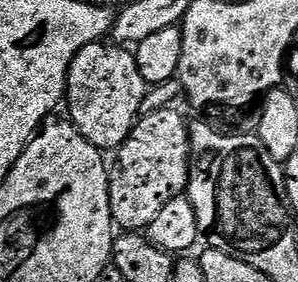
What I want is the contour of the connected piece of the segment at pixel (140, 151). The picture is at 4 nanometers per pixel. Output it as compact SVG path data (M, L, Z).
M175 110L146 114L136 121L130 136L119 145L115 163L112 161L109 166L111 221L123 232L146 231L153 216L187 189L191 161L188 119L183 119Z

